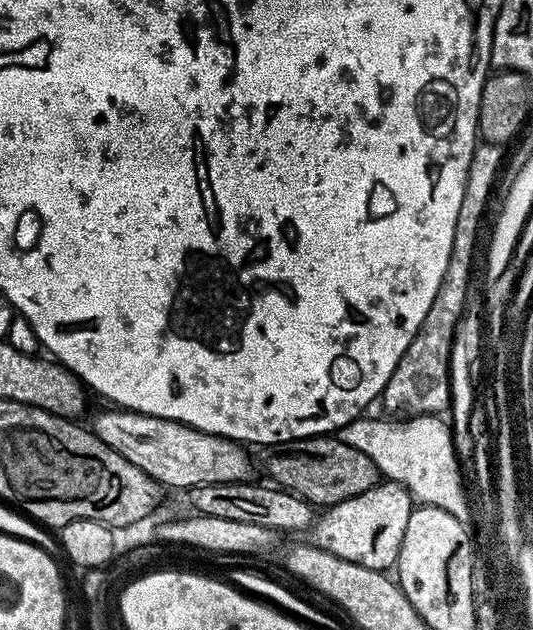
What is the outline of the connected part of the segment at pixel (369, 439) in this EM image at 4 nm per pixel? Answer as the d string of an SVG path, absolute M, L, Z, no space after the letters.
M365 414L341 428L339 438L354 446L354 450L365 452L381 477L393 484L403 484L417 505L432 504L448 512L448 500L452 502L461 496L456 477L461 464L453 444L453 429L447 423L444 425L436 414L412 414L407 418L388 419L392 420L379 420L376 416Z

